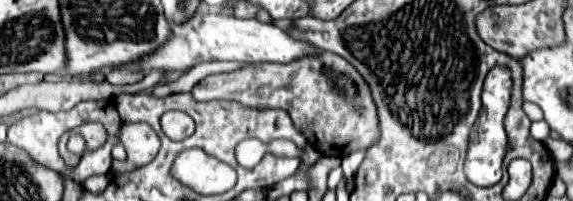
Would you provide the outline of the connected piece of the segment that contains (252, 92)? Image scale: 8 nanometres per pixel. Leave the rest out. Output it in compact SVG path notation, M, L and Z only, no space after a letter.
M323 52L319 58L317 56L301 58L291 64L255 64L229 74L211 74L201 82L197 82L191 94L195 100L203 100L203 102L235 100L239 104L257 106L257 108L265 108L265 106L283 108L291 116L293 124L303 132L307 142L315 146L319 152L323 152L325 156L347 156L359 148L369 148L379 136L377 110L371 100L369 88L365 86L365 80L349 62L345 62L341 56L331 52Z

